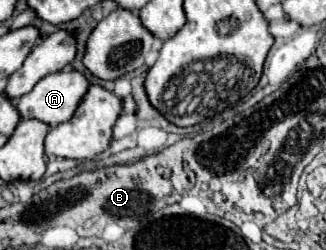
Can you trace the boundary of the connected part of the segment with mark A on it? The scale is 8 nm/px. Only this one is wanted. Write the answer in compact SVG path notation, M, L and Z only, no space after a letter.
M64 67L58 73L52 73L52 75L42 77L30 93L22 95L18 99L16 111L20 113L22 119L30 119L32 117L32 119L38 119L38 121L54 127L54 125L66 123L74 115L74 111L76 111L80 99L84 97L84 93L88 91L88 87L90 87L90 83L86 81L86 77L82 73L74 71L72 67Z

